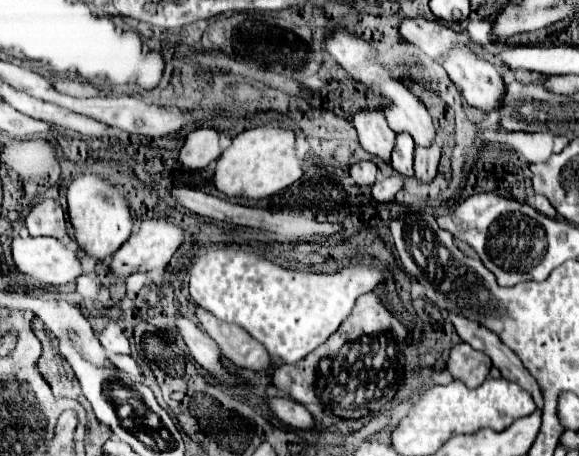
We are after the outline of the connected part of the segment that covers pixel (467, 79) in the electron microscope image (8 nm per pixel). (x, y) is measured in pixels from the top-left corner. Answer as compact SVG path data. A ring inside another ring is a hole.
M455 46L449 50L449 54L445 54L441 66L461 88L465 100L471 106L479 106L489 112L499 106L503 96L501 70L489 58L477 56L463 46Z

